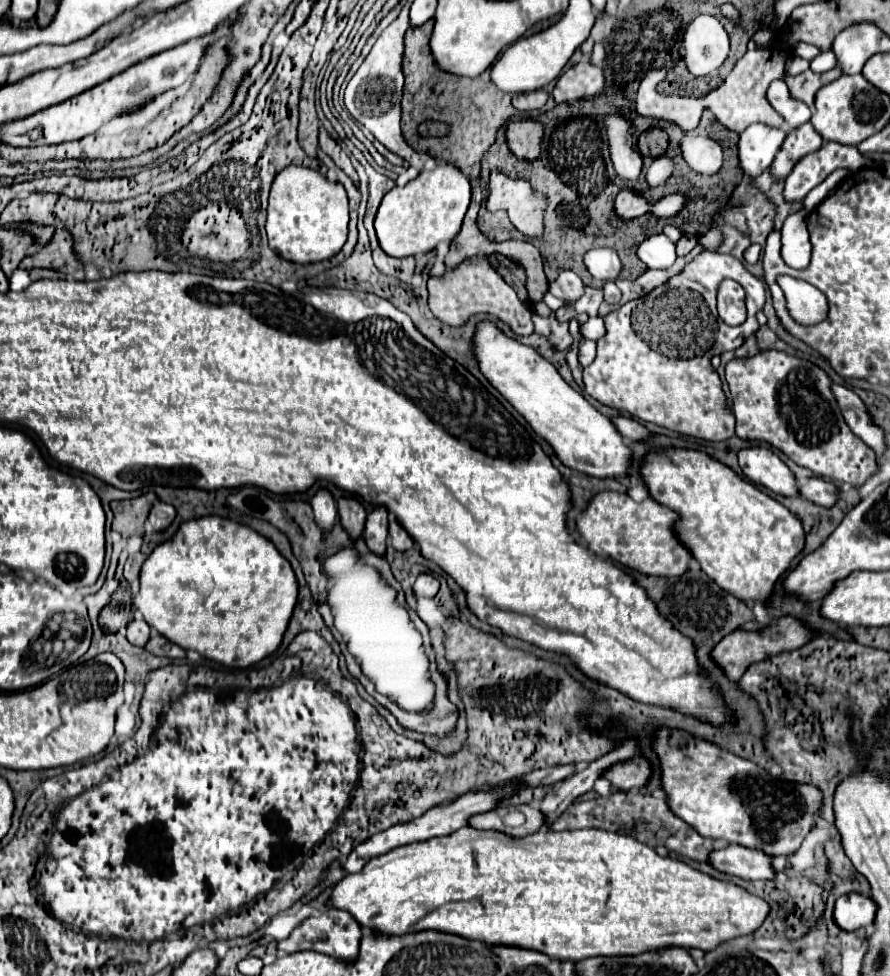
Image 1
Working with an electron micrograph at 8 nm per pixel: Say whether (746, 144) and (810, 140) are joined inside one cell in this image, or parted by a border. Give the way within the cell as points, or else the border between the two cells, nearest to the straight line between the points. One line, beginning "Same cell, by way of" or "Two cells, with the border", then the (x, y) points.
Two cells, with the border (770, 168), (780, 147), (782, 147), (782, 143), (784, 143), (784, 139), (787, 137), (788, 131)

